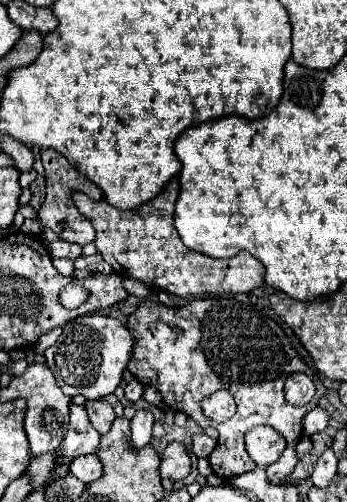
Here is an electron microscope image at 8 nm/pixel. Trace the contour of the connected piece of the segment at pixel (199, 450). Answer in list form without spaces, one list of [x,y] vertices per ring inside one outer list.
[[[199,434],[193,437],[192,452],[198,458],[207,458],[214,450],[217,441],[209,438],[206,434]]]

